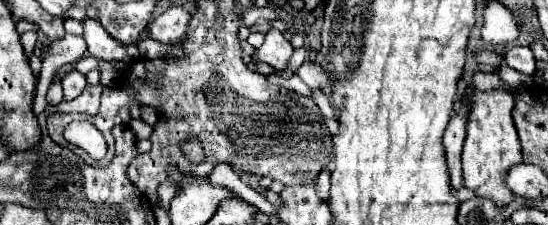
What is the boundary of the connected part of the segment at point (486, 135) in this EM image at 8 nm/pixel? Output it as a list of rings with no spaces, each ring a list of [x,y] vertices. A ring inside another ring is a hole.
[[[502,87],[500,89],[490,89],[490,91],[474,89],[470,95],[464,95],[462,101],[464,99],[468,103],[466,141],[464,141],[464,151],[462,151],[462,169],[464,169],[466,187],[476,187],[474,189],[476,195],[488,197],[488,199],[496,201],[498,205],[504,205],[514,195],[504,185],[502,175],[512,165],[522,161],[518,131],[516,131],[514,121],[512,121],[514,93],[510,89],[502,89]]]

